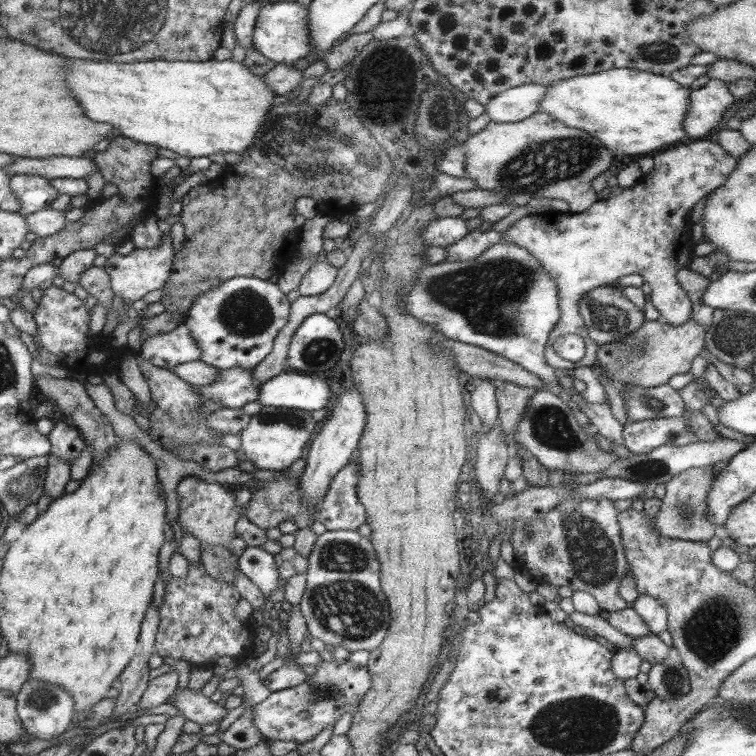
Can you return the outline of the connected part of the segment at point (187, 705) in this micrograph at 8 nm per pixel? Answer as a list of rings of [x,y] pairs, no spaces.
[[[187,687],[173,693],[172,705],[179,714],[199,726],[220,722],[227,714],[225,708],[218,706],[209,697],[205,697],[200,691],[191,691]]]

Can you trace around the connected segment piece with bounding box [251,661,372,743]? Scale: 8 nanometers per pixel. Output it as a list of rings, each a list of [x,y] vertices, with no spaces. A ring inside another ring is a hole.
[[[322,661],[316,669],[312,676],[306,678],[305,684],[271,692],[261,703],[253,705],[253,724],[264,740],[305,743],[319,735],[327,724],[335,723],[341,714],[357,707],[372,686],[368,668],[356,663]]]

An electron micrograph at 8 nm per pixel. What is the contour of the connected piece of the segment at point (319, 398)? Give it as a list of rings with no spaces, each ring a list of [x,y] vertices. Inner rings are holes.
[[[287,371],[261,385],[258,402],[263,408],[293,408],[311,412],[327,409],[330,393],[323,375]]]

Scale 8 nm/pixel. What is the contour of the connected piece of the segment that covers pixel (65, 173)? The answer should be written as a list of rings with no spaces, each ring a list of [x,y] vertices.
[[[12,156],[15,162],[5,167],[8,174],[28,174],[39,176],[44,180],[55,178],[85,179],[87,175],[97,172],[91,158],[49,157],[43,159],[25,159]]]

